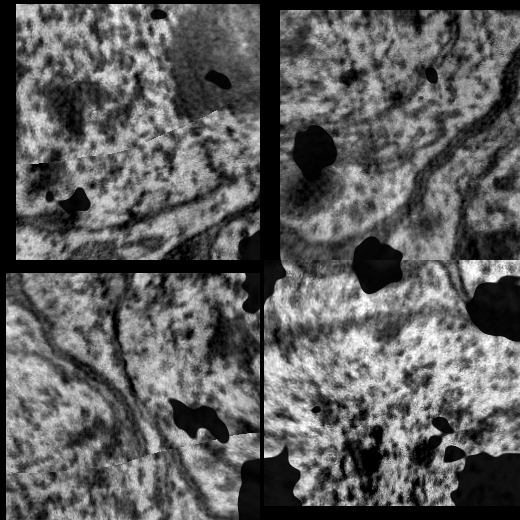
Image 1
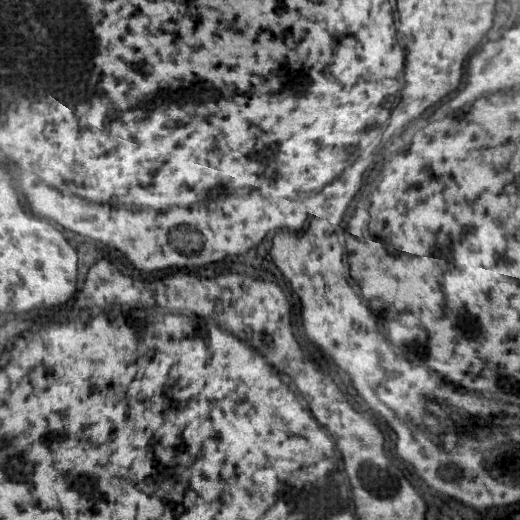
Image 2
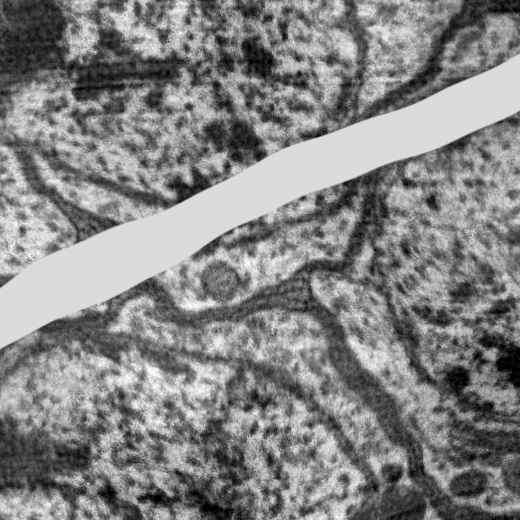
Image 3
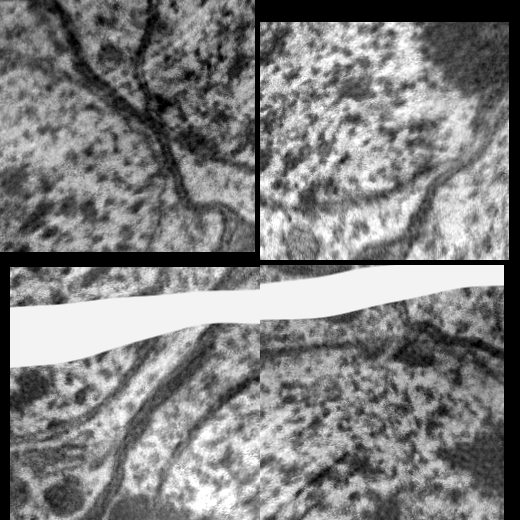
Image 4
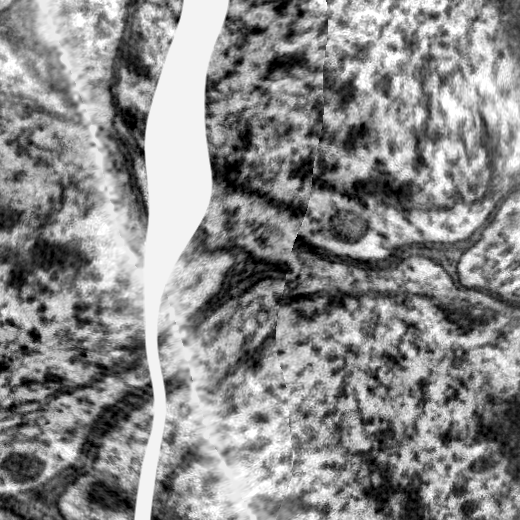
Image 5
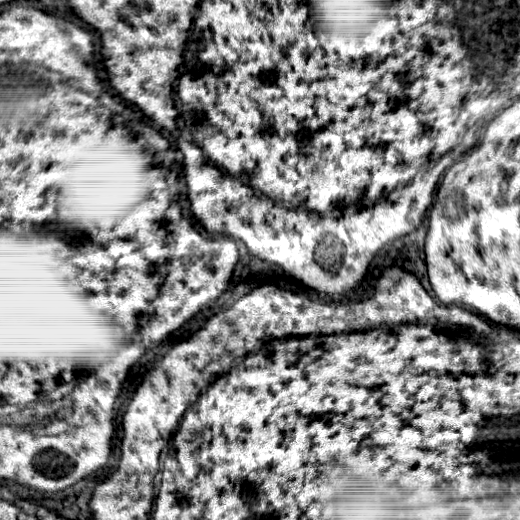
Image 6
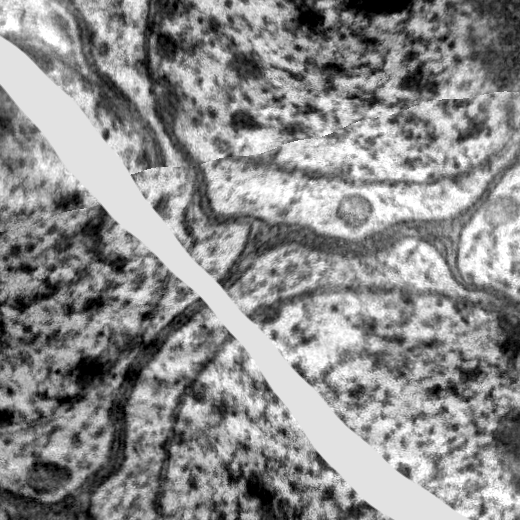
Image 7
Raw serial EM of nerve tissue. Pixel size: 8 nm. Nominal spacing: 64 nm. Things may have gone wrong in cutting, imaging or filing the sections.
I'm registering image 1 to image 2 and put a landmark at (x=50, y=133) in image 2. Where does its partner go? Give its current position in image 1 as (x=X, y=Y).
(x=228, y=135)

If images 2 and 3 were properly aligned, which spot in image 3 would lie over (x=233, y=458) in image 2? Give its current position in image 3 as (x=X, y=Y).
(x=279, y=509)

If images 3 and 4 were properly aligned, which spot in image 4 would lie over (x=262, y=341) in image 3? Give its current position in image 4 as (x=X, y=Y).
(x=268, y=335)

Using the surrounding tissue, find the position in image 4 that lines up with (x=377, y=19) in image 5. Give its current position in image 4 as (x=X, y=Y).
(x=302, y=75)

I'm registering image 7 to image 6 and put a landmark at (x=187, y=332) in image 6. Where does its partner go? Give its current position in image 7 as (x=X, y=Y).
(x=181, y=323)

